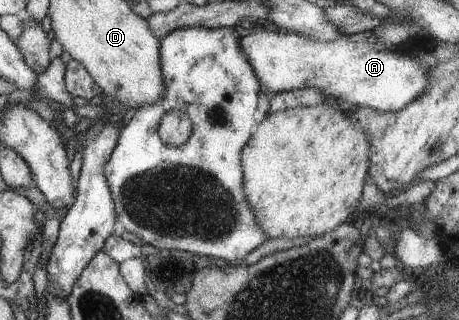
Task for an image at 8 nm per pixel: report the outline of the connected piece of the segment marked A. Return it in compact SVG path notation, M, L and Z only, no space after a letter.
M264 27L255 28L250 35L240 37L238 45L257 75L261 92L272 96L277 93L311 88L323 94L327 101L335 101L346 107L352 105L395 112L406 107L406 104L413 99L418 99L418 96L427 90L430 77L417 58L392 51L392 47L387 47L382 42L372 39L366 42L352 41L346 36L342 34L334 41L321 42L302 34Z

